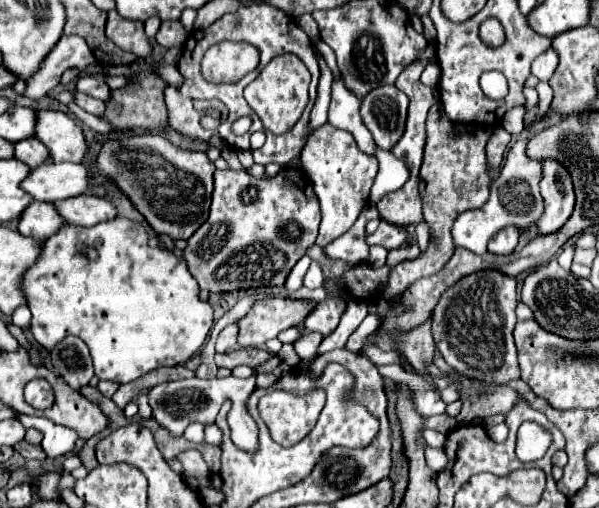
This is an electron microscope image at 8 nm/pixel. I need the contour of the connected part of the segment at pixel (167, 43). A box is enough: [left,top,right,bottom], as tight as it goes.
[155,22,187,48]

